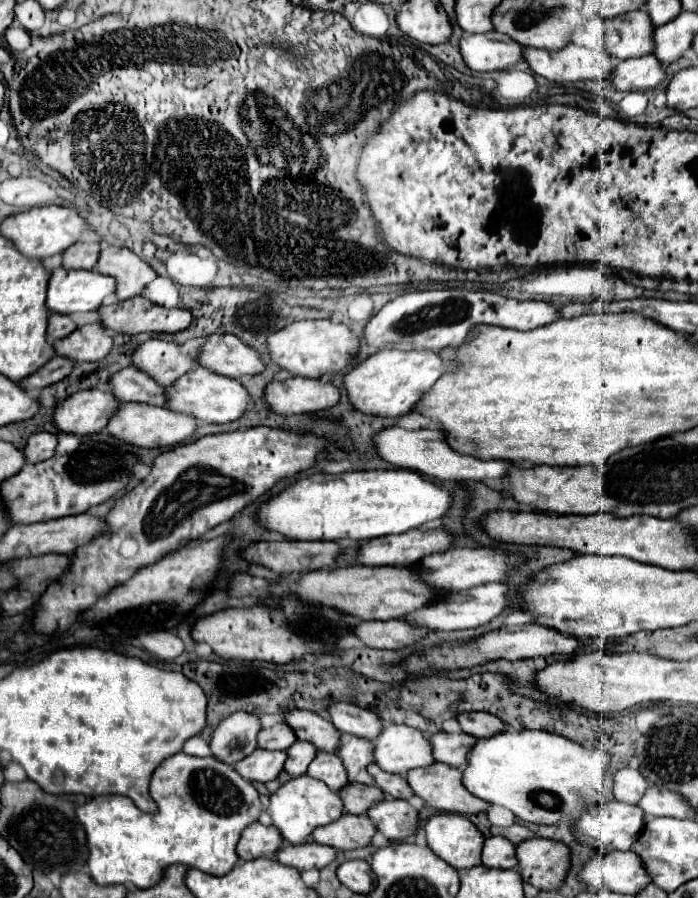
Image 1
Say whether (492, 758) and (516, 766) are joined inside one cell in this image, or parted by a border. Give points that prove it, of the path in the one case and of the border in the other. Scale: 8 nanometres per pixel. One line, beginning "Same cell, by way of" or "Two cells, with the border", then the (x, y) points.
Same cell, by way of (504, 758)

